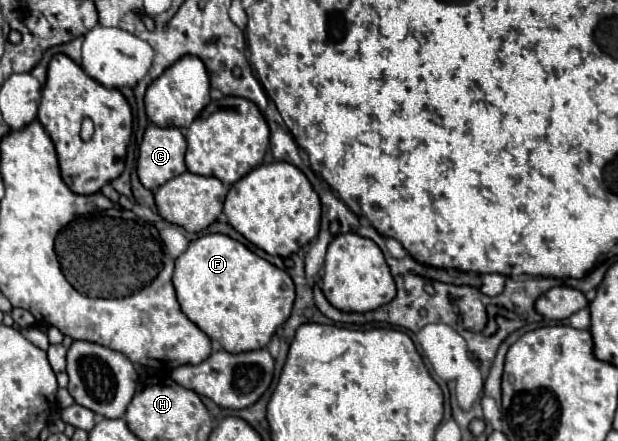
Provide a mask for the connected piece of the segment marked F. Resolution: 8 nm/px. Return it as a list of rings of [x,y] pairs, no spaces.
[[[206,234],[190,242],[186,252],[176,260],[174,270],[174,288],[182,312],[212,340],[220,342],[226,352],[248,352],[264,348],[276,330],[288,320],[294,304],[294,282],[292,278],[266,262],[264,258],[250,252],[244,244],[232,240],[224,234]]]

